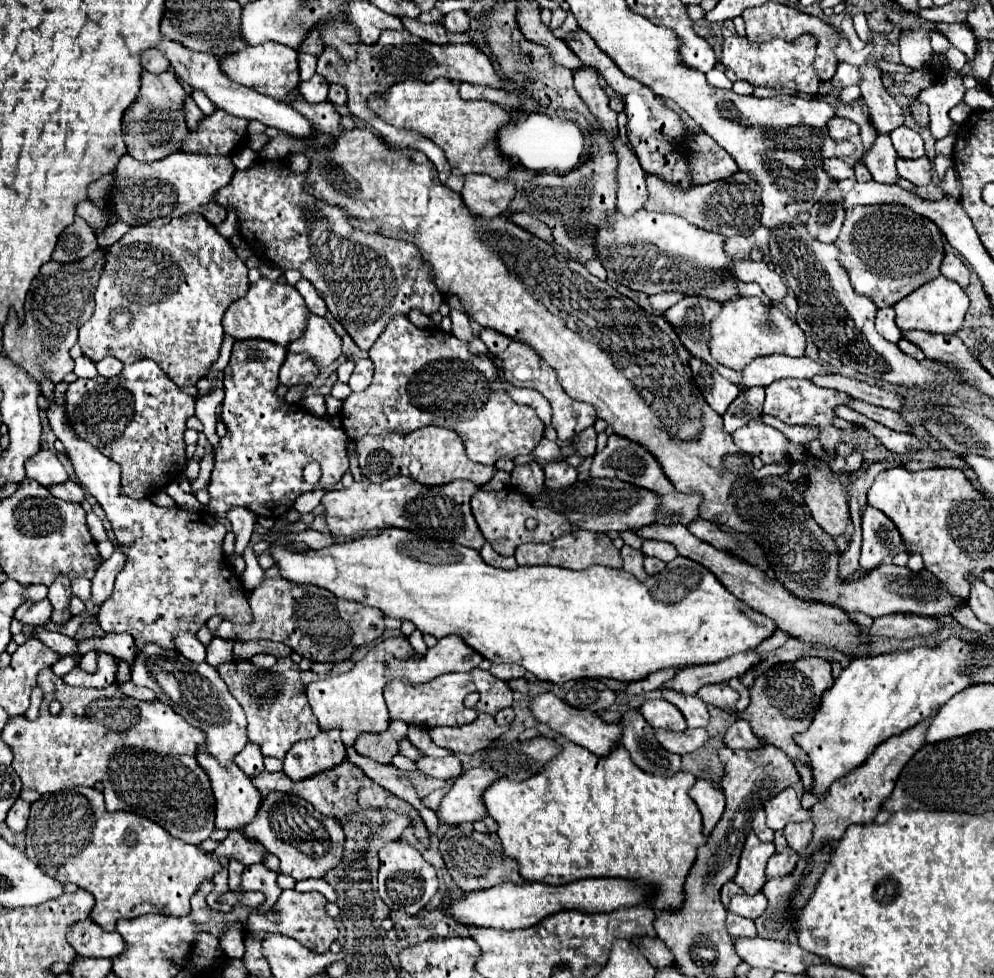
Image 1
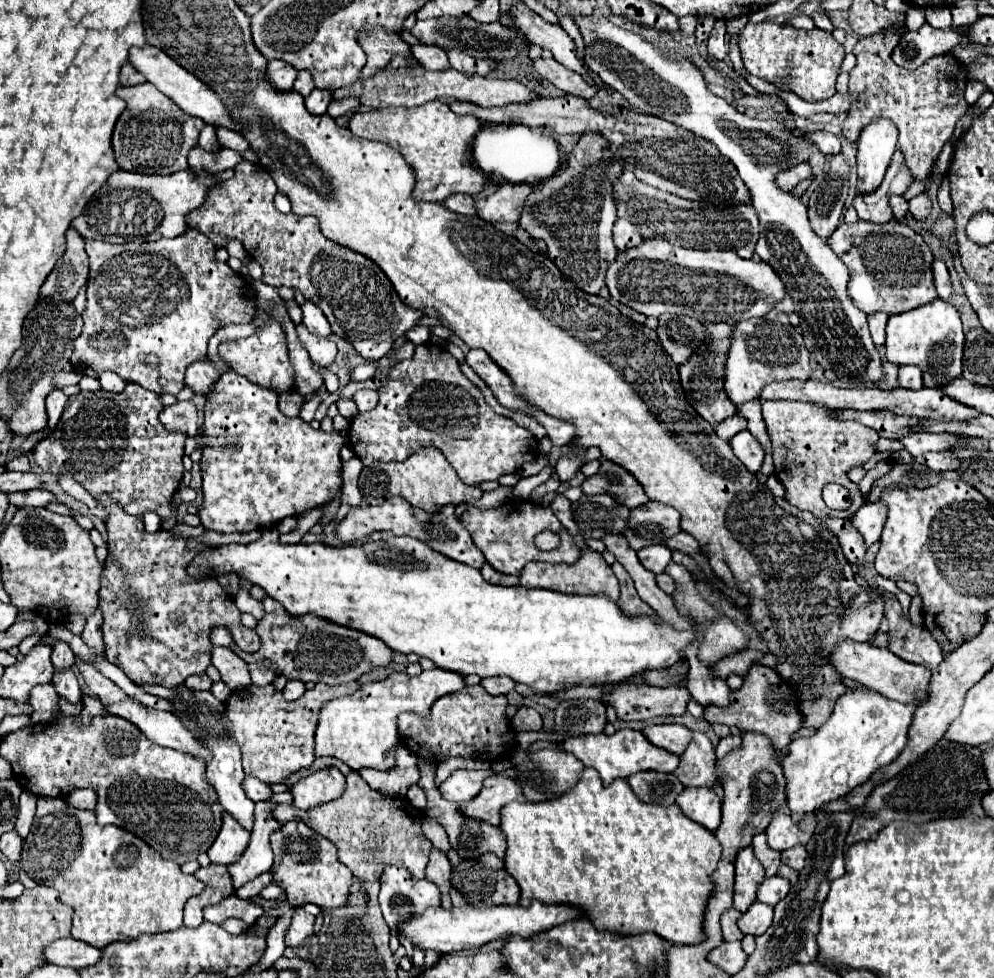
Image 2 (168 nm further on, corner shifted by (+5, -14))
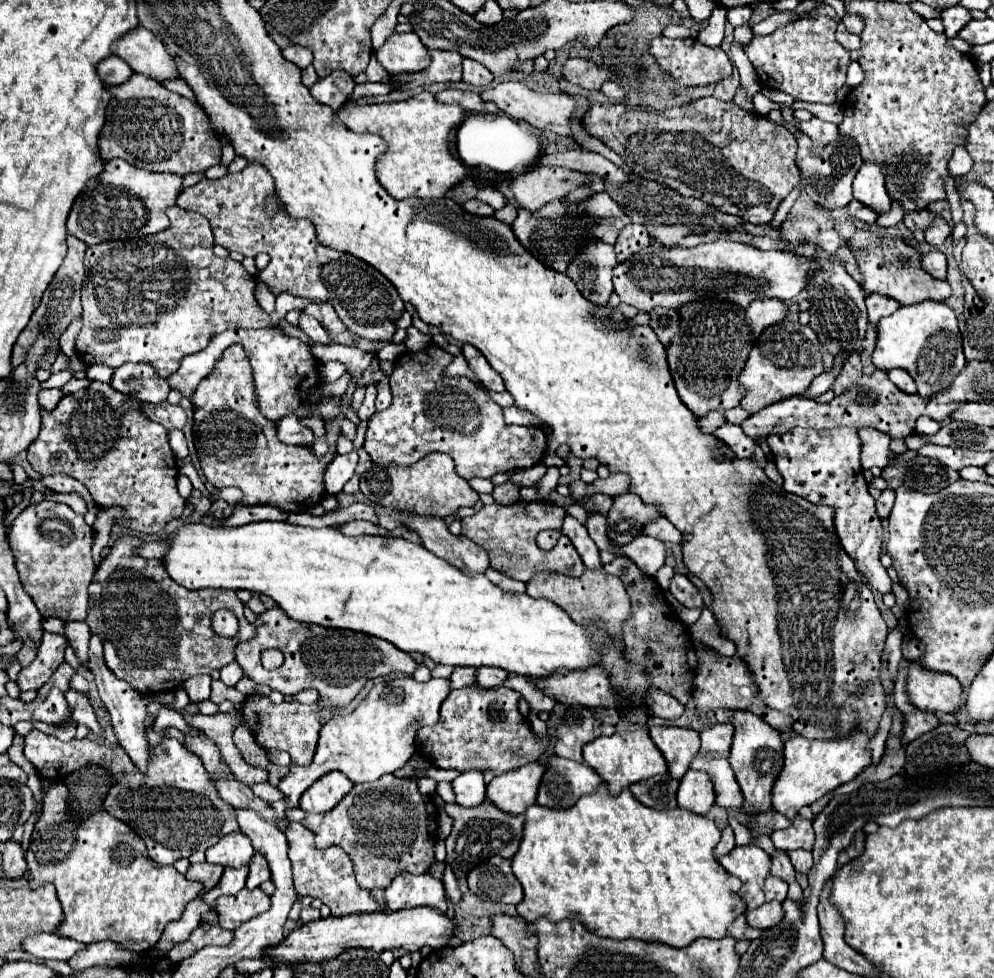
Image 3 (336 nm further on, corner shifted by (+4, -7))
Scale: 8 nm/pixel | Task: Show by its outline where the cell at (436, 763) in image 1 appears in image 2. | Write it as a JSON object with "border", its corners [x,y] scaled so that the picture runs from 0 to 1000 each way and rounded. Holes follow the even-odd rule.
{"border":[[[494,785],[490,787],[459,787],[445,804],[443,804],[443,812],[449,818],[457,818],[457,820],[471,820],[475,818],[483,806],[485,800],[489,798],[489,793],[496,792]]]}

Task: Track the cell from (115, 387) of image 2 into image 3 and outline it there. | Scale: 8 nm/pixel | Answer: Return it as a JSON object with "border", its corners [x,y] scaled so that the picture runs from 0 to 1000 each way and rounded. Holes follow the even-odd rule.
{"border":[[[148,371],[122,373],[112,385],[112,396],[148,412],[164,412],[172,400],[168,388],[160,385]]]}

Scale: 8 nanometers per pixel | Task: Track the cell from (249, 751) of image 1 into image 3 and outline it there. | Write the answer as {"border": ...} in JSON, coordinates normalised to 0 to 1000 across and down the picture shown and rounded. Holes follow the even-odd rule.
{"border":[[[267,799],[267,801],[257,801],[257,803],[253,803],[253,809],[255,809],[259,815],[263,815],[263,817],[267,817],[267,819],[271,819],[271,821],[285,817],[285,813],[281,811],[281,807],[275,805],[275,803],[271,803],[269,799]]]}

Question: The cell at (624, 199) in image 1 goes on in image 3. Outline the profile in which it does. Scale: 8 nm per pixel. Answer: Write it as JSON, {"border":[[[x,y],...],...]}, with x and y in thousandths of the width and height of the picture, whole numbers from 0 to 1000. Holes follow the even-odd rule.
{"border":[[[633,228],[625,238],[623,238],[623,244],[619,246],[619,259],[621,259],[621,267],[629,267],[633,265],[637,259],[641,259],[643,255],[651,253],[655,248],[653,240],[651,240],[651,234],[647,230],[639,230],[639,228]]]}

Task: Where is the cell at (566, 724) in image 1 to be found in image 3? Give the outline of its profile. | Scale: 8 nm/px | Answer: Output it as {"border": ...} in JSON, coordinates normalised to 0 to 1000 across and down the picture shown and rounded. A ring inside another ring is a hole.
{"border":[[[649,743],[639,745],[639,747],[619,749],[615,753],[605,752],[597,758],[589,760],[587,762],[587,776],[593,784],[597,784],[603,790],[603,794],[609,799],[615,813],[623,813],[623,809],[633,805],[635,801],[647,799],[647,797],[663,792],[663,790],[671,790],[671,786],[673,786],[667,770],[655,758],[653,747]]]}

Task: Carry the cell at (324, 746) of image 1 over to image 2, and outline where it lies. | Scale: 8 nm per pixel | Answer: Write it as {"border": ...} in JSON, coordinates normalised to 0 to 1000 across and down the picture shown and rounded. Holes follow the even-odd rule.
{"border":[[[330,785],[310,796],[304,796],[298,804],[294,804],[292,810],[296,814],[298,826],[312,828],[312,826],[318,826],[322,822],[342,816],[344,808],[348,808],[346,791],[338,785]]]}

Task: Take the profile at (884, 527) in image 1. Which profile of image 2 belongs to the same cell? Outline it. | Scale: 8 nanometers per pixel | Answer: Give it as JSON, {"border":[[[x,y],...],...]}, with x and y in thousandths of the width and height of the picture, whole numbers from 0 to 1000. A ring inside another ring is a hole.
{"border":[[[873,513],[871,517],[867,517],[867,521],[859,526],[859,538],[869,548],[871,558],[877,558],[885,552],[885,546],[893,528],[891,524],[893,524],[893,517],[889,513],[879,513],[879,515]]]}

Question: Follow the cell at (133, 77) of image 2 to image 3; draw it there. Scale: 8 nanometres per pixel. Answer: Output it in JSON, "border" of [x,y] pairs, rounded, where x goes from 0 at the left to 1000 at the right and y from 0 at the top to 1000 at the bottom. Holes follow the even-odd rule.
{"border":[[[112,56],[100,64],[100,77],[108,87],[122,87],[134,77],[134,73],[122,58]]]}

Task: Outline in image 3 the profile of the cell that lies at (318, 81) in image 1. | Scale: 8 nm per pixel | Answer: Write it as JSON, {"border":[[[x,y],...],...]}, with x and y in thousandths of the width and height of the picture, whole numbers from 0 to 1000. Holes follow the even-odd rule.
{"border":[[[335,73],[333,77],[321,81],[311,93],[317,103],[331,107],[335,113],[341,113],[343,107],[349,103],[357,89],[357,83],[347,73]]]}

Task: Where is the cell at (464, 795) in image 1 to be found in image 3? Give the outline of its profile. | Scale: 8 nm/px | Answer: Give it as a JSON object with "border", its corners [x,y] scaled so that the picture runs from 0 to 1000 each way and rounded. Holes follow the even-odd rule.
{"border":[[[530,780],[496,794],[490,803],[490,817],[510,833],[524,833],[538,821],[546,788],[546,780]]]}

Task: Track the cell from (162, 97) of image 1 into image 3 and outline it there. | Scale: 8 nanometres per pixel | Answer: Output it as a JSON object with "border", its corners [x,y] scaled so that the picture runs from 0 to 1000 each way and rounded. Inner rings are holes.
{"border":[[[134,75],[134,79],[116,89],[108,89],[114,97],[106,113],[106,128],[100,138],[100,152],[106,165],[122,161],[136,171],[160,177],[198,177],[208,175],[222,165],[222,146],[210,126],[206,113],[172,95],[160,83]]]}

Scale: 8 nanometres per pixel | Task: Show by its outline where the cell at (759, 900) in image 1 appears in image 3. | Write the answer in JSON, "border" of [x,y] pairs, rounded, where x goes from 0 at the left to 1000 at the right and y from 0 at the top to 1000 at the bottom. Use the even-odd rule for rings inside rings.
{"border":[[[774,921],[774,923],[768,923],[762,929],[754,929],[749,934],[749,938],[752,938],[752,944],[756,948],[772,950],[772,948],[782,946],[788,940],[788,927],[786,927],[784,921]]]}

